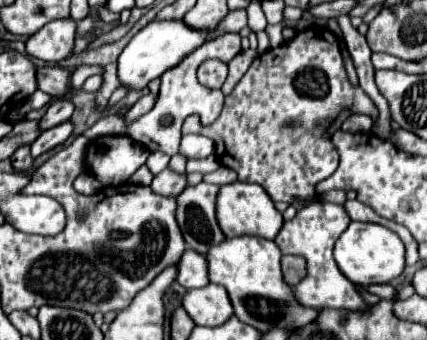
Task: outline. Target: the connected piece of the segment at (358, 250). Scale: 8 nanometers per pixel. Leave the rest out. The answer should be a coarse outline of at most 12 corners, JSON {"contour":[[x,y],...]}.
{"contour":[[351,222],[335,244],[339,270],[361,286],[405,268],[401,238]]}

